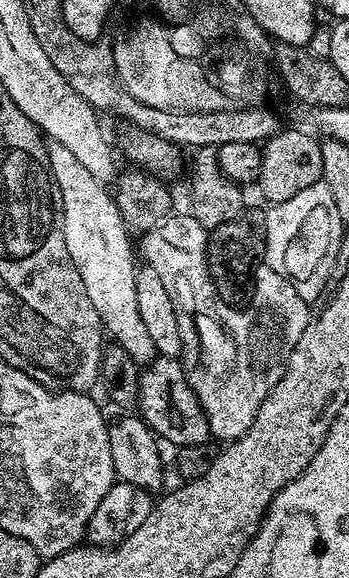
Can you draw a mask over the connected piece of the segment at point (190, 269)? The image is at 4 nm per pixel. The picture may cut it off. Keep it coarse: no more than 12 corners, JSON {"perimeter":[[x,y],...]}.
{"perimeter":[[175,212],[140,257],[188,307],[211,299],[209,232]]}

